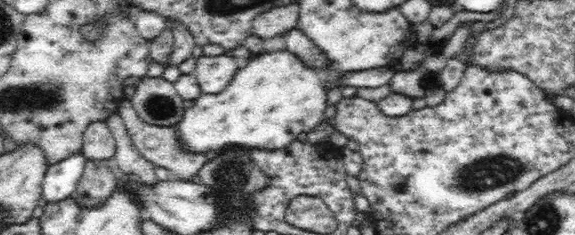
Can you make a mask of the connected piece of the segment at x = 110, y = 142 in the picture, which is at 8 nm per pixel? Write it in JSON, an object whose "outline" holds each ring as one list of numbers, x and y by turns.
{"outline":[[96,121,86,127,83,135,82,154,94,160,114,157,116,144,113,133,105,121]]}

